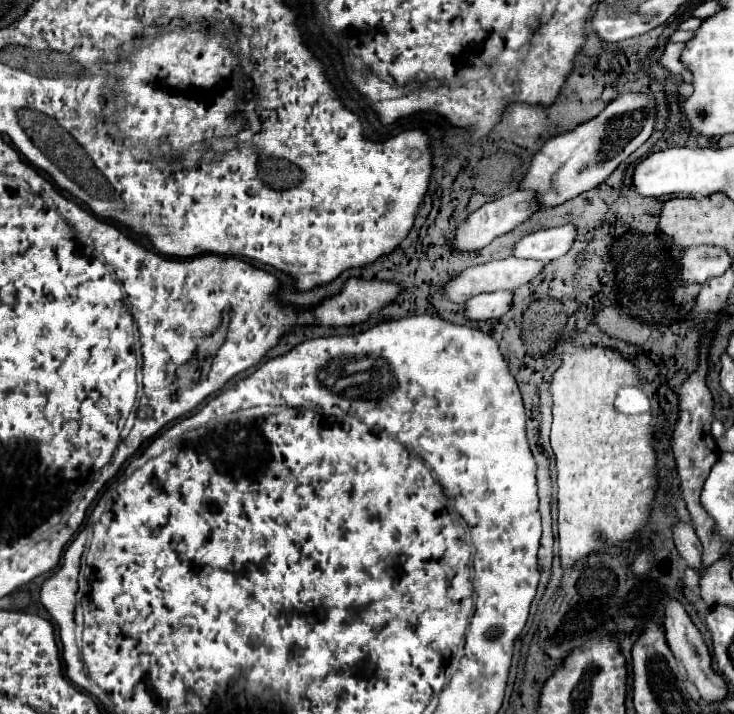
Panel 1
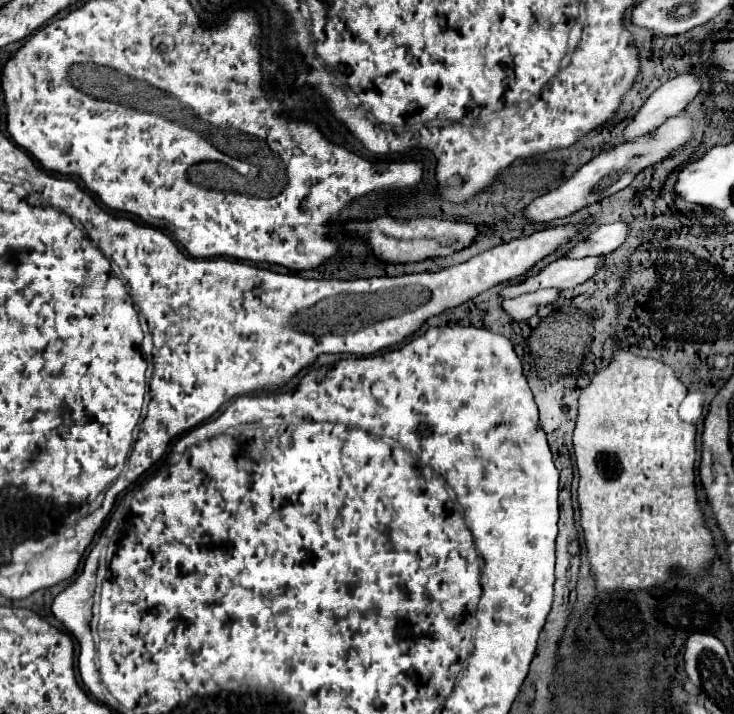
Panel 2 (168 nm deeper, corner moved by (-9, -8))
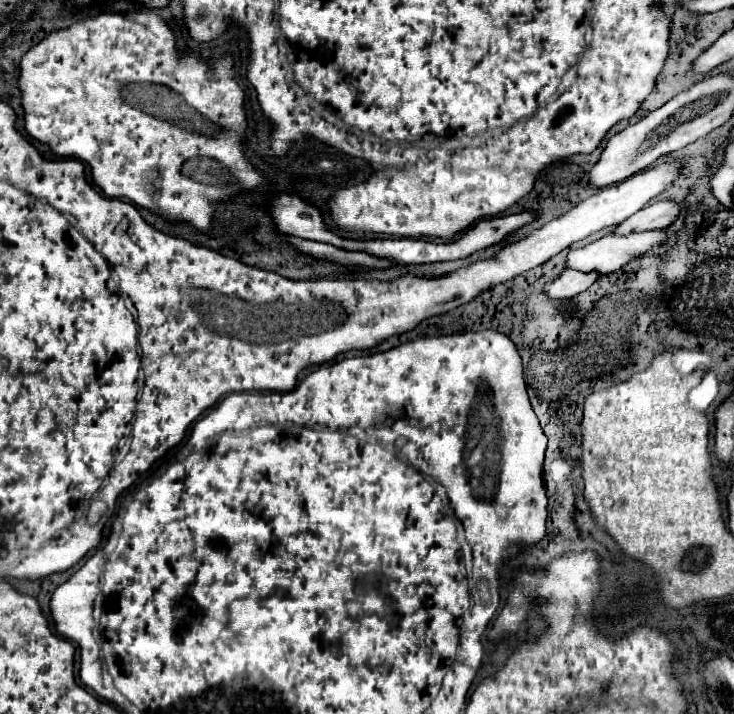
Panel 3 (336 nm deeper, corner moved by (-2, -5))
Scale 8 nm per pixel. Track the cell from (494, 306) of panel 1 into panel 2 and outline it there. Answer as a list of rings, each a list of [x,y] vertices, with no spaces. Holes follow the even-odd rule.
[[[538,290],[532,294],[522,294],[512,300],[504,300],[500,306],[512,320],[522,322],[522,320],[528,320],[530,316],[534,316],[540,306],[546,306],[552,300],[556,300],[558,294],[560,294],[560,290]]]

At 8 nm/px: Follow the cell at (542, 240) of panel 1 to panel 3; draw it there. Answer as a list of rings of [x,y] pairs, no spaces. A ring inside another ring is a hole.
[[[669,199],[655,201],[645,209],[637,211],[635,215],[631,215],[629,219],[625,219],[625,223],[619,225],[617,233],[625,235],[629,231],[647,231],[653,227],[667,227],[679,217],[679,213],[681,213],[681,203],[669,201]]]

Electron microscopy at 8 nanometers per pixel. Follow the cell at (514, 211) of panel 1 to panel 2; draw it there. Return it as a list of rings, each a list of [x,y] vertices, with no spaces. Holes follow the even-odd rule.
[[[680,112],[676,118],[668,120],[664,126],[660,126],[660,130],[656,130],[656,134],[652,138],[636,138],[636,142],[620,144],[620,146],[616,146],[616,150],[608,150],[608,154],[600,154],[600,156],[592,158],[574,176],[566,178],[556,190],[550,190],[544,196],[532,200],[522,212],[524,222],[526,224],[548,224],[552,220],[572,216],[580,208],[594,204],[594,202],[626,188],[638,172],[642,172],[646,166],[650,166],[658,160],[664,160],[672,150],[686,144],[690,136],[692,136],[692,120],[684,112]]]

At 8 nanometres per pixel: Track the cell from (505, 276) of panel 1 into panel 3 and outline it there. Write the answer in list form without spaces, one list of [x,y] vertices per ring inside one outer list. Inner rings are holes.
[[[667,227],[629,235],[607,235],[583,249],[571,249],[567,255],[567,267],[581,271],[599,269],[603,273],[613,273],[627,263],[643,257],[645,253],[667,245],[667,241]]]

